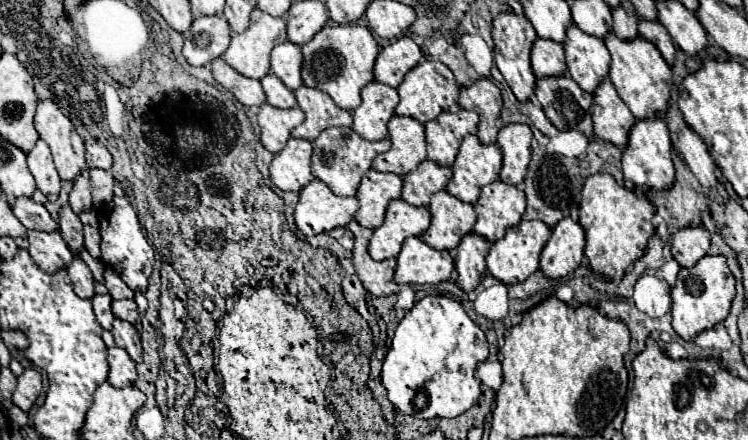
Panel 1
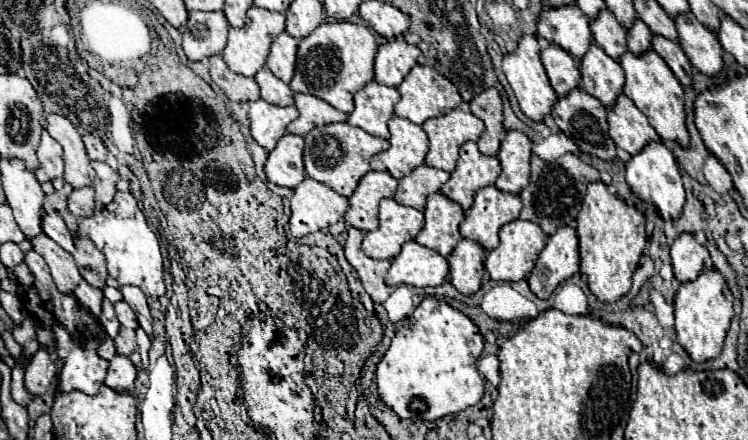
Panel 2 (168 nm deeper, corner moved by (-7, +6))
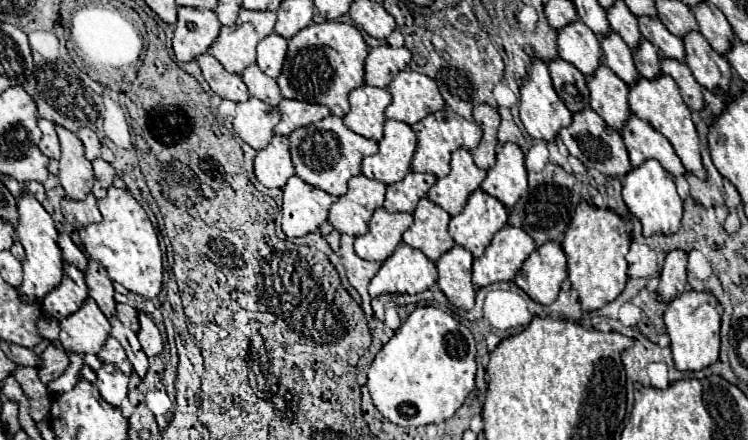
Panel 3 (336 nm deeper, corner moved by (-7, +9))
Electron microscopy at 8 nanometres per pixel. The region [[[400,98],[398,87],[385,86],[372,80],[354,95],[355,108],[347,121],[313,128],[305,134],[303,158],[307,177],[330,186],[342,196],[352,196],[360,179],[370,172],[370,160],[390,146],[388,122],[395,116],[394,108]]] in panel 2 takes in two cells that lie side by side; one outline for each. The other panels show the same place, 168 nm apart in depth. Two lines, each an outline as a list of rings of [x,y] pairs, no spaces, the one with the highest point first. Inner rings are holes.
[[[372,80],[354,95],[355,108],[348,115],[347,122],[372,136],[390,139],[388,122],[395,116],[394,108],[400,98],[398,87]]]
[[[347,121],[313,128],[305,134],[304,141],[303,158],[307,177],[330,186],[346,197],[352,196],[360,179],[370,172],[370,160],[390,146],[389,139],[372,136],[361,128],[350,126]]]

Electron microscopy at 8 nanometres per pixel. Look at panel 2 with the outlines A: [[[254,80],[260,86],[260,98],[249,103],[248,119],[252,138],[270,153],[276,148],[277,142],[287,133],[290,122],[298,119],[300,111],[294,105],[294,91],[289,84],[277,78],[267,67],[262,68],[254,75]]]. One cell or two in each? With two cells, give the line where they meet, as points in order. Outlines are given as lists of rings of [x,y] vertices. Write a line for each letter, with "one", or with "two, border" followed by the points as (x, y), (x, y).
A: two, border (260, 98), (276, 105), (293, 105)

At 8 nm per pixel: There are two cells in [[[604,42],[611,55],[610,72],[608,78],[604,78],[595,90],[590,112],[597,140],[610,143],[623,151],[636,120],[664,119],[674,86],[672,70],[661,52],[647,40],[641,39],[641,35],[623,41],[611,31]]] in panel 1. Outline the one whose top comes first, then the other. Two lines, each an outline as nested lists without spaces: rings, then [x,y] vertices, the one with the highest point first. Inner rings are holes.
[[[611,31],[604,42],[611,55],[608,78],[631,114],[636,120],[664,119],[669,110],[674,83],[671,80],[671,67],[666,64],[661,52],[647,40],[641,39],[641,35],[633,40],[623,41]]]
[[[604,78],[595,90],[590,112],[597,140],[623,151],[636,118],[619,98],[611,79]]]

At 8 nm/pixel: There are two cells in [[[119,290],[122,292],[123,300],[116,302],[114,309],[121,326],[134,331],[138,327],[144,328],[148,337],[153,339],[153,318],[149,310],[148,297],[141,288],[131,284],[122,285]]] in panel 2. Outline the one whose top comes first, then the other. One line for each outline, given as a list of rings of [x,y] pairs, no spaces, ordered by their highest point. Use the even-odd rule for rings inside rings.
[[[131,284],[122,285],[119,290],[122,292],[123,300],[128,302],[128,305],[131,306],[132,310],[136,313],[139,327],[144,328],[145,333],[148,333],[148,337],[153,339],[153,318],[149,310],[148,297],[144,295],[141,288]]]
[[[125,300],[116,302],[114,309],[121,326],[125,326],[125,329],[132,329],[134,331],[138,329],[139,322],[136,318],[136,313],[132,310],[131,306],[128,305],[128,302],[125,302]]]

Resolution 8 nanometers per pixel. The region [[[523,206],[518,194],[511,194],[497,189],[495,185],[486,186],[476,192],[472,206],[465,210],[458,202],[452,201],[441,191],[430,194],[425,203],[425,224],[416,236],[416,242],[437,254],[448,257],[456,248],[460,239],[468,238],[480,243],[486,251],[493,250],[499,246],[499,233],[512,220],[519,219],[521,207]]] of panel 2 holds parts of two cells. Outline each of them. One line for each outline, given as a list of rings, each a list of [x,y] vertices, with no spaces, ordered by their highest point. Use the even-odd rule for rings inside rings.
[[[486,186],[476,192],[472,206],[465,210],[464,222],[460,224],[460,234],[480,243],[486,251],[499,246],[499,233],[512,220],[519,219],[523,206],[518,194]]]
[[[439,191],[428,196],[423,211],[425,224],[416,242],[448,257],[462,238],[460,224],[464,222],[465,208]]]

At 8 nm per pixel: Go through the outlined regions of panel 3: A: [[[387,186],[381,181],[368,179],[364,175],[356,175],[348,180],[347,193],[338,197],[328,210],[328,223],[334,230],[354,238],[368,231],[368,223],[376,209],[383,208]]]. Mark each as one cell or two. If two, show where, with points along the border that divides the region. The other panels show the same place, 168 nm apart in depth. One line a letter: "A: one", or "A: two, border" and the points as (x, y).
A: one

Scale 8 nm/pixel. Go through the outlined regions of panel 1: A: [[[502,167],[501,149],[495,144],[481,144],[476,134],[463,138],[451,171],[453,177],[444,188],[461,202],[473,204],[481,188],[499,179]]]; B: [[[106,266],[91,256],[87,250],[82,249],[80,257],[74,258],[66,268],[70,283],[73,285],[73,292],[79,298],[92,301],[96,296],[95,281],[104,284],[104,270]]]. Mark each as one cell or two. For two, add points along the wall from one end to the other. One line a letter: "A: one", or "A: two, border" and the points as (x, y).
A: one
B: two, border (80, 257), (89, 269), (96, 280)

